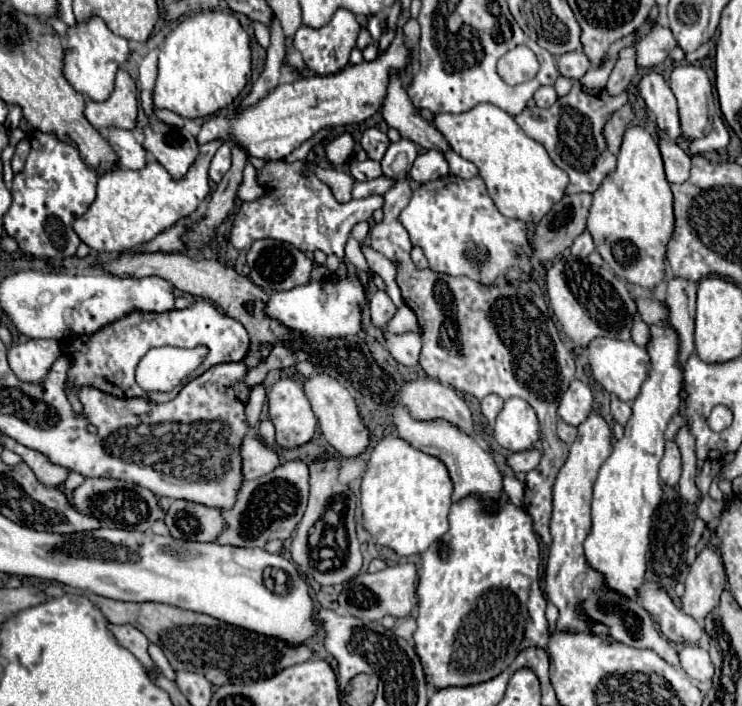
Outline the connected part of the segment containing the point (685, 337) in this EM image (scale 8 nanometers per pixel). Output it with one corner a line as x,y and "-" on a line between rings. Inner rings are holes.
673,278
667,284
667,300
665,302
671,308
673,328
681,336
681,348
679,348
681,364
685,364
689,354
695,350
695,342
693,342
695,294
697,294
697,284
691,280

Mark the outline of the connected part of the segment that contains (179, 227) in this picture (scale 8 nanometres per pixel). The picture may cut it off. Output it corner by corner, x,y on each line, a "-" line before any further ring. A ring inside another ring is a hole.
191,218
179,220
173,228
161,232
153,240
149,240
147,244
137,246
137,250
141,250
141,252
155,252
155,250
161,250
161,252
183,252
185,244
181,242
181,234
185,234
185,230
187,230
187,226
191,222
193,222

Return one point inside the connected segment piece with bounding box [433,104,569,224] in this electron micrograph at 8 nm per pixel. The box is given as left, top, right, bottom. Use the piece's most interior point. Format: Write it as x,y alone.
523,181

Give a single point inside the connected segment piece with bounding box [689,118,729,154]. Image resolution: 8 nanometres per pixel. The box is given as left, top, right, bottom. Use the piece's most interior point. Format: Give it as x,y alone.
719,138

